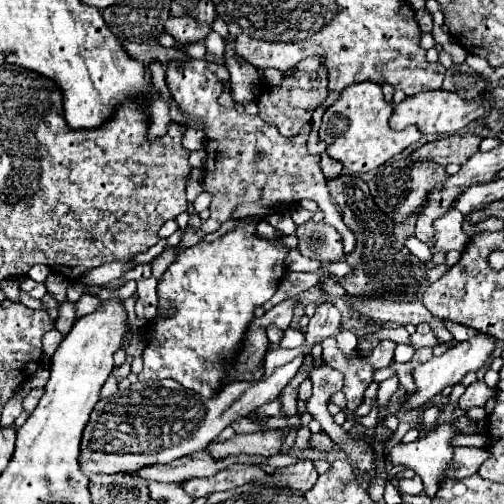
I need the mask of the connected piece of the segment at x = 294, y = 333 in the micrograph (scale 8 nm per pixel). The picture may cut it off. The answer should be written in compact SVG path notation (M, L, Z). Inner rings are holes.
M288 327L288 329L284 331L284 337L280 339L278 347L300 347L302 343L304 343L304 335L302 335L302 331Z

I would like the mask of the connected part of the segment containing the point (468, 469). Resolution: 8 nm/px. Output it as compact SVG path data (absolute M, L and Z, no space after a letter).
M456 447L454 457L446 469L446 473L440 477L440 481L446 481L446 477L464 479L474 475L484 461L490 459L488 449L476 449L476 447Z

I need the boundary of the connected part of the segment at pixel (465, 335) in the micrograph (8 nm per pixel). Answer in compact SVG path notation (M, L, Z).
M444 320L444 323L446 325L446 328L454 336L454 340L456 342L463 342L469 340L479 333L472 328L466 327L465 325L460 325L458 323L454 323L452 321Z

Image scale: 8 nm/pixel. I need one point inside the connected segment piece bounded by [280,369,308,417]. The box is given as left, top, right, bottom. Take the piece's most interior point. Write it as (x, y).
(289, 407)

